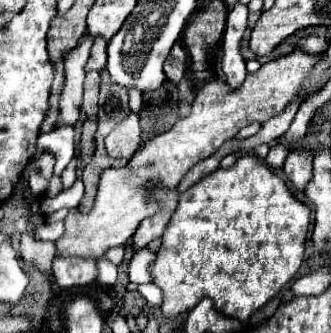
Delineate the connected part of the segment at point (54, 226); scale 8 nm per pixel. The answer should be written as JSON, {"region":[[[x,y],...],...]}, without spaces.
{"region":[[[56,221],[56,223],[44,223],[40,227],[34,227],[34,237],[38,241],[58,241],[64,233],[64,223]]]}

